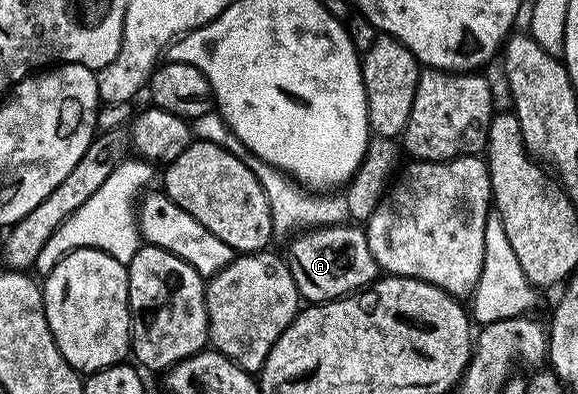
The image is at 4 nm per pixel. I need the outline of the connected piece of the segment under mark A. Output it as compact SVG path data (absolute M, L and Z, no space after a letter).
M363 225L320 226L316 230L297 233L292 240L286 261L305 303L332 302L335 298L345 297L377 281L378 267L370 252Z

